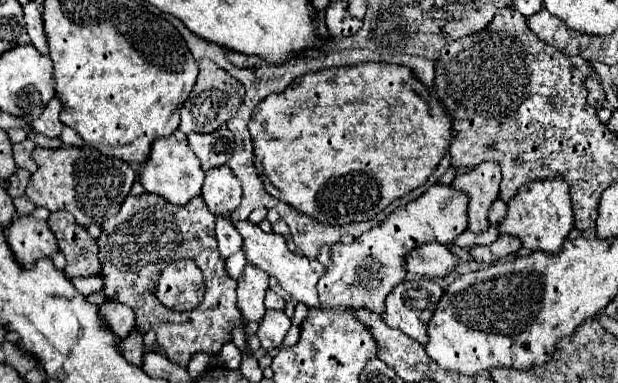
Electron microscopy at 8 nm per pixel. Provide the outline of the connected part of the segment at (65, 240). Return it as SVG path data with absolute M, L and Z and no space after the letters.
M50 213L48 225L58 239L58 247L66 257L64 273L68 277L100 275L102 261L98 259L98 243L80 227L70 213Z

